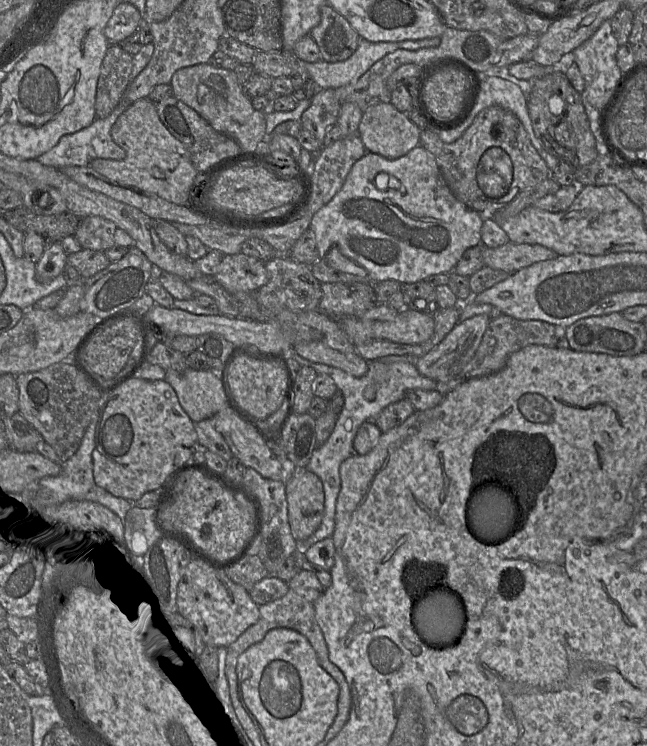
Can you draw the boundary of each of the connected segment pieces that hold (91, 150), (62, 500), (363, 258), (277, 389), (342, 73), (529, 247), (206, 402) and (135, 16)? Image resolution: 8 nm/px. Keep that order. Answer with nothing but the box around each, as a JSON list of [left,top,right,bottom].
[[36,97,132,169],[38,421,132,520],[309,145,484,283],[227,355,288,425],[304,37,397,89],[483,241,557,273],[164,369,228,423],[104,2,141,45]]

